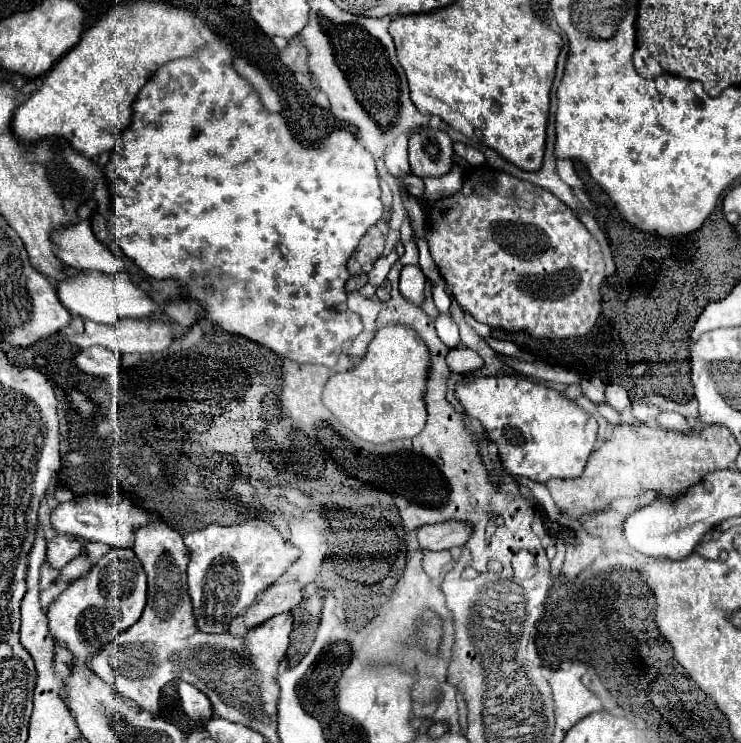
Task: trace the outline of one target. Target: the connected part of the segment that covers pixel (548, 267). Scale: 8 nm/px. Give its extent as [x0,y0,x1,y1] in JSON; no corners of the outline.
[427,167,605,339]

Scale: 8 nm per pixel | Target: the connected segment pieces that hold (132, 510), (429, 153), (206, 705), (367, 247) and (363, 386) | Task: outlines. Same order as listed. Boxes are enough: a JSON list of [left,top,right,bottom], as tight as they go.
[[51,495,151,547],[409,129,453,177],[178,683,213,723],[347,217,389,275],[323,325,431,443]]

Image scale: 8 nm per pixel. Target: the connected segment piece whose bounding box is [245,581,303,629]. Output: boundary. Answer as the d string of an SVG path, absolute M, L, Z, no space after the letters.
M279 581L265 589L255 605L251 605L245 611L245 627L255 629L255 625L261 625L261 621L267 621L279 613L287 613L295 607L295 601L303 599L301 585L297 581Z

